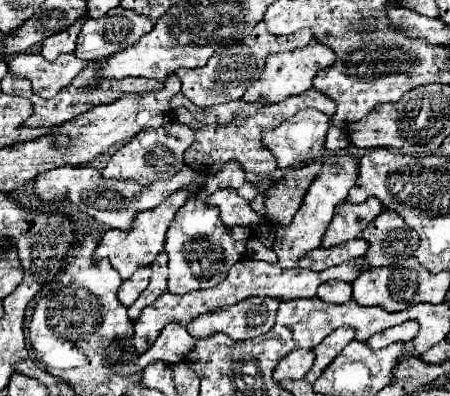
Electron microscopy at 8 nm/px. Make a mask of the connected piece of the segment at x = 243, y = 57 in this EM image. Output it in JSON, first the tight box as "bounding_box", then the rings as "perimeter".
{"bounding_box":[175,22,313,106],"perimeter":[[[259,22],[243,42],[223,46],[219,52],[215,52],[211,56],[211,60],[203,68],[195,68],[195,70],[179,68],[179,72],[175,72],[175,74],[183,82],[181,92],[193,104],[215,106],[215,104],[221,104],[221,102],[243,98],[243,92],[247,92],[247,88],[261,76],[261,72],[265,68],[265,58],[269,54],[283,52],[283,50],[293,50],[293,48],[303,48],[311,40],[313,40],[313,32],[309,28],[303,28],[303,30],[299,30],[295,34],[287,34],[287,36],[273,36],[273,34],[267,32],[265,22]]]}

